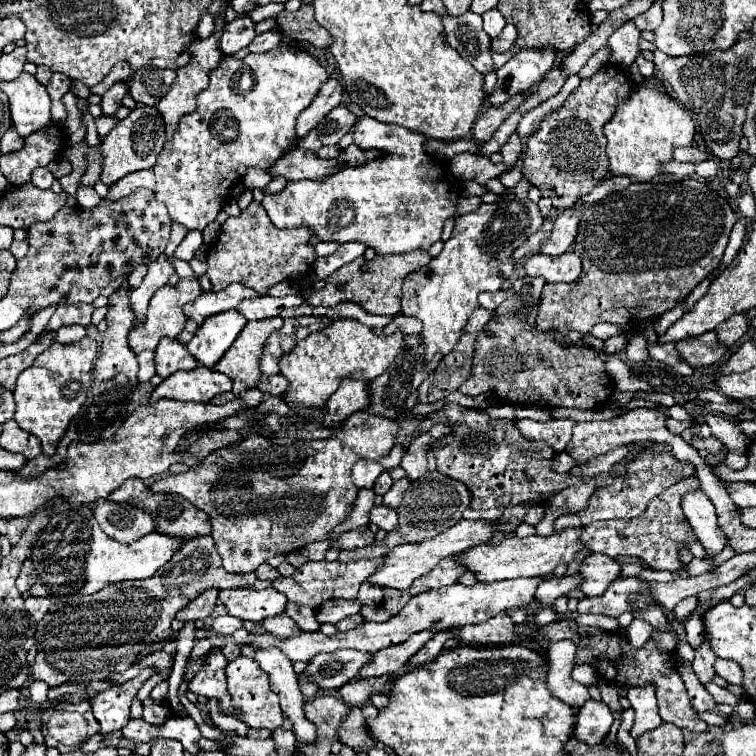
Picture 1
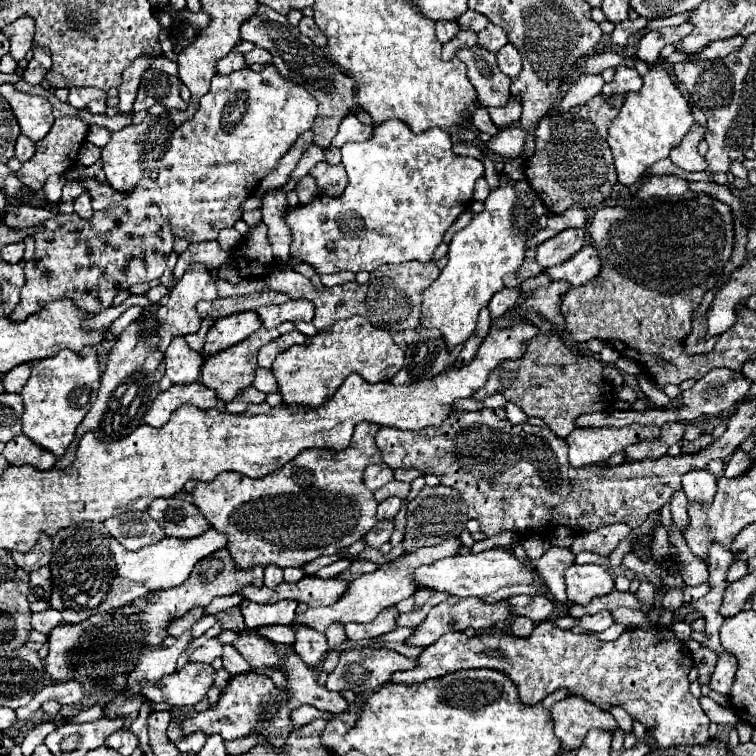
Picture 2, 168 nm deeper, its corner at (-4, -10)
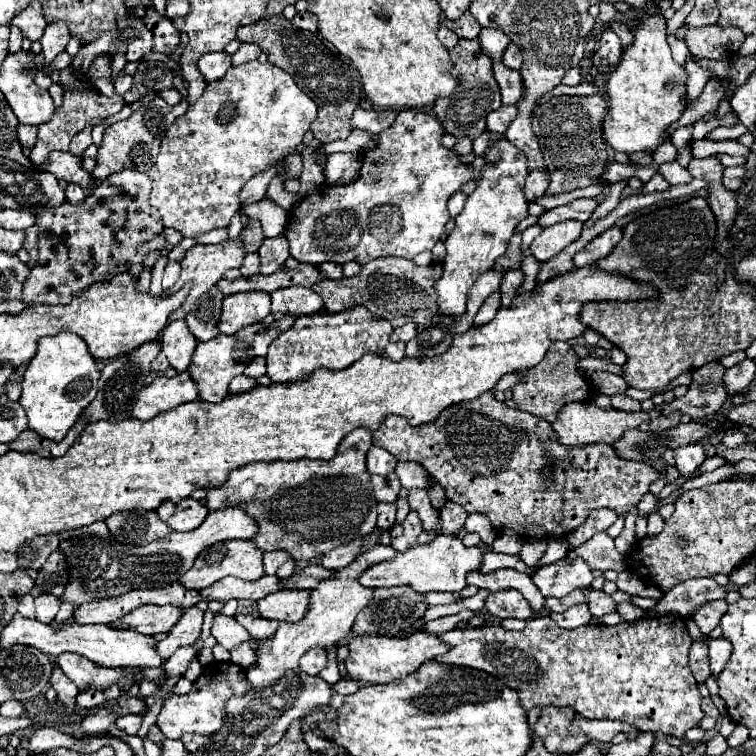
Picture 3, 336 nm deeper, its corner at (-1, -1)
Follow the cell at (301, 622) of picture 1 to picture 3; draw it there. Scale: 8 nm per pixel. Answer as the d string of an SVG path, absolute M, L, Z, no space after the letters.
M315 647L313 651L307 651L301 661L299 661L301 671L305 671L307 675L319 675L321 669L327 667L327 653L321 651L319 647Z

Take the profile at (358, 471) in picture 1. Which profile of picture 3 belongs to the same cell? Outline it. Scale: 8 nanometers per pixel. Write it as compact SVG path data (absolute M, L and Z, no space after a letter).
M371 445L367 453L367 471L371 475L389 475L395 471L395 465L397 465L395 455L391 455L387 449Z

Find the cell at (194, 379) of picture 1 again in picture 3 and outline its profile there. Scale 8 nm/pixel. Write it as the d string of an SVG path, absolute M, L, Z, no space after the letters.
M187 371L177 373L175 377L157 377L151 385L141 389L137 401L131 407L131 415L139 421L149 421L163 411L197 399L197 387L193 379L189 379Z

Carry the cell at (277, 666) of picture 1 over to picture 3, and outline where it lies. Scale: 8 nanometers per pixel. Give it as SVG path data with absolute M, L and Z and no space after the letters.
M217 613L213 619L211 635L215 637L217 645L221 645L225 649L233 649L243 641L251 641L251 635L233 617L227 617L221 613Z

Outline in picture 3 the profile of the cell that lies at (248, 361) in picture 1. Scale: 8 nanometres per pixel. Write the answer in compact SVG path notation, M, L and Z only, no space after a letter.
M249 325L233 335L217 335L213 337L211 341L205 341L205 343L199 343L195 353L193 353L193 359L191 359L191 365L189 365L189 375L191 379L197 383L197 389L199 389L199 399L201 401L207 401L207 403L219 403L227 393L229 393L229 383L235 375L243 373L245 367L253 361L255 353L253 353L253 337L255 333L263 329L263 325Z

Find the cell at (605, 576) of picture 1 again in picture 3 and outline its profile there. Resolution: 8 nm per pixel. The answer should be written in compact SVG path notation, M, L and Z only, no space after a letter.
M579 557L573 561L561 559L557 563L545 565L533 577L533 583L543 593L543 597L565 597L575 589L589 587L591 581L593 573Z

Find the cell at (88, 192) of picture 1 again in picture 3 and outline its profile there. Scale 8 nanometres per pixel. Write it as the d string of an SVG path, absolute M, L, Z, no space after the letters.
M69 183L69 185L67 185L65 195L67 195L67 201L69 201L69 203L73 203L73 205L77 205L77 203L83 203L83 201L85 201L85 191L83 191L81 187L73 185L73 183Z

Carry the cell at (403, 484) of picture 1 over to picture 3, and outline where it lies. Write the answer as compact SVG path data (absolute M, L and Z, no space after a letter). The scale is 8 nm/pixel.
M357 539L357 543L339 545L339 547L335 547L333 551L329 551L329 553L321 555L319 565L323 565L325 569L331 569L331 571L343 569L345 565L349 565L349 563L357 557L357 553L359 553L361 545L363 545L363 539Z

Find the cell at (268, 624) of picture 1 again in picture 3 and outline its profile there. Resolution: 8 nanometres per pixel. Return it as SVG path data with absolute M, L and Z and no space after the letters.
M237 613L235 615L237 623L241 623L249 635L255 639L255 641L263 641L263 639L269 639L275 635L279 623L277 621L269 621L269 619L263 619L263 617L253 617L253 615L241 615Z

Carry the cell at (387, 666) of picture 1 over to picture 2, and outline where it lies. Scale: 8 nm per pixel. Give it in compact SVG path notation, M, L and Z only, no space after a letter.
M552 620L538 624L528 638L512 634L468 638L464 632L448 632L424 648L416 658L416 668L392 674L390 682L414 684L462 668L494 668L506 672L516 682L524 704L536 704L556 688L568 688L570 694L584 694L586 700L596 702L602 710L614 704L622 706L646 728L654 728L652 734L658 740L658 748L706 744L710 740L710 720L700 708L698 698L690 692L688 672L692 668L692 654L688 646L666 628L658 628L656 632L628 630L612 642L562 630Z

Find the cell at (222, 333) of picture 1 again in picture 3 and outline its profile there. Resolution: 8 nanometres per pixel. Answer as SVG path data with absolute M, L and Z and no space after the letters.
M265 291L235 293L225 297L219 329L221 333L235 333L251 323L261 321L271 313L271 297Z

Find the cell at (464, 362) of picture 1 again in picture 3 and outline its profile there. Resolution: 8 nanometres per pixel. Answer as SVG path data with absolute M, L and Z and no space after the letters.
M495 291L493 295L489 295L489 299L485 299L485 303L481 305L479 313L475 315L475 325L489 323L495 317L495 313L497 313L499 307L501 307L501 293Z

